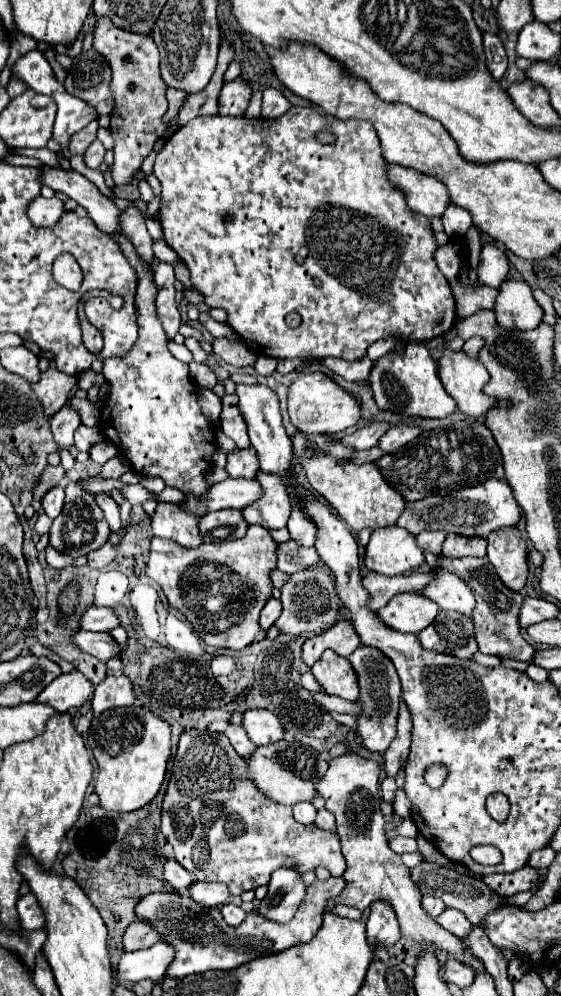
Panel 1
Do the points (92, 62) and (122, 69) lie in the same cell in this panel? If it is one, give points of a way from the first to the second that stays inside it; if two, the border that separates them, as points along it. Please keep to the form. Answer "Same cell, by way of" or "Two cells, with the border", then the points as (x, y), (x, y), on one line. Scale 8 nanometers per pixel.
Two cells, with the border (93, 49), (99, 52), (101, 56), (104, 56), (104, 59), (107, 60), (111, 67), (112, 80), (110, 87), (115, 99), (114, 110), (111, 115)

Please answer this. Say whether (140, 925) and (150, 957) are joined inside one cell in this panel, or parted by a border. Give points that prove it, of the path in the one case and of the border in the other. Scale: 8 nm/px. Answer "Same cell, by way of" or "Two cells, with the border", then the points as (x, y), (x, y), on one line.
Two cells, with the border (124, 953), (150, 948), (151, 946), (154, 946), (155, 944), (158, 944), (160, 941), (162, 941)

